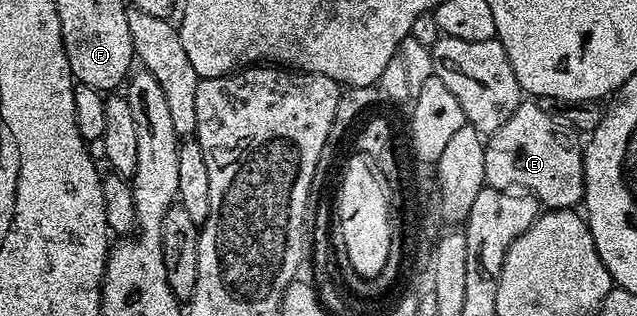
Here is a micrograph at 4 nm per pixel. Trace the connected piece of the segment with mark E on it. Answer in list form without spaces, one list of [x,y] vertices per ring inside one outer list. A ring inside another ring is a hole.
[[[522,103],[499,130],[486,137],[484,175],[486,185],[503,191],[525,191],[538,198],[546,209],[574,209],[583,204],[584,159],[583,146],[573,132],[559,118],[541,109],[538,103]]]

